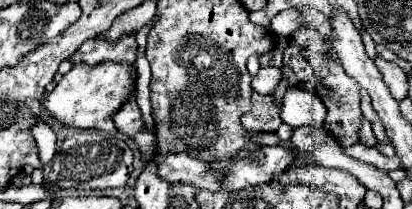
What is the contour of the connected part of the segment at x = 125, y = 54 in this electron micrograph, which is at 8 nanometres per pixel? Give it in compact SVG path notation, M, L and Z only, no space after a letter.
M135 33L123 35L117 41L107 41L103 37L93 37L85 41L71 57L71 65L99 65L105 61L115 61L115 63L127 63L133 65L137 57L137 41Z

